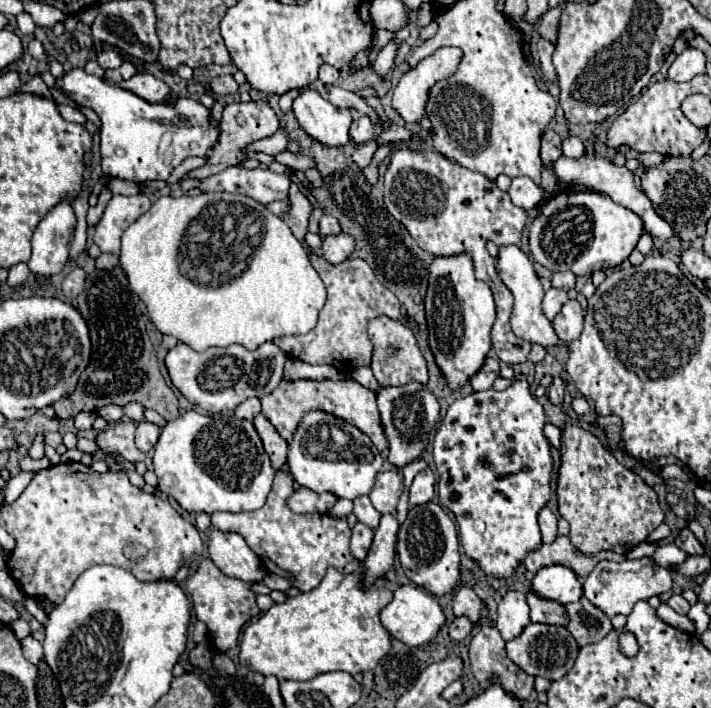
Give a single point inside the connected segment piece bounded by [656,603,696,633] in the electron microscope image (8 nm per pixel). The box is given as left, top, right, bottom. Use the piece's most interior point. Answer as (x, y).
(664, 612)

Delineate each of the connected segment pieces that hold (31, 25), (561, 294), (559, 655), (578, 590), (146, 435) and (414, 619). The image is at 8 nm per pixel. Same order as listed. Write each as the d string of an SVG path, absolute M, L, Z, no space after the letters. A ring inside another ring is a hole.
M24 12L17 17L17 24L23 34L34 37L35 23L28 12Z
M550 289L546 295L544 295L544 301L542 301L542 309L544 309L544 315L552 321L558 313L560 313L560 309L562 309L562 305L568 301L568 293L564 291L564 289Z
M530 623L524 627L524 631L518 637L514 637L506 643L506 653L526 673L556 681L556 679L564 677L566 671L574 665L574 659L578 655L578 645L576 645L574 637L560 625ZM550 651L552 651L552 659L550 659Z
M550 565L536 573L532 579L532 591L540 597L568 605L582 597L582 581L572 569L564 565Z
M142 421L138 423L138 429L136 429L136 445L140 451L148 453L156 441L160 437L160 427L154 425L154 423L148 423L148 421Z
M402 585L398 591L394 591L394 599L382 609L380 621L394 639L412 647L420 647L428 645L438 635L440 627L446 623L446 615L432 593L418 589L414 585Z

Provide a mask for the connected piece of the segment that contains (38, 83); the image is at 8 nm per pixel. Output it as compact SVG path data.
M34 75L30 81L26 81L22 87L20 87L22 93L34 93L38 97L46 97L46 99L52 99L52 93L50 89L46 87L46 83L42 81L40 75Z

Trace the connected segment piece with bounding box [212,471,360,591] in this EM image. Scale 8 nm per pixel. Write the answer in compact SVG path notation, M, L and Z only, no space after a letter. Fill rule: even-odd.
M276 471L274 487L268 495L268 501L262 509L250 511L250 513L214 513L212 515L212 527L222 531L234 531L240 533L248 547L258 557L268 557L272 563L276 563L282 571L292 573L294 587L300 591L312 591L320 585L326 569L332 565L342 573L354 573L360 567L360 561L350 553L350 527L346 517L332 517L328 513L324 515L298 515L294 513L286 501L290 493L294 493L294 481L290 473Z

